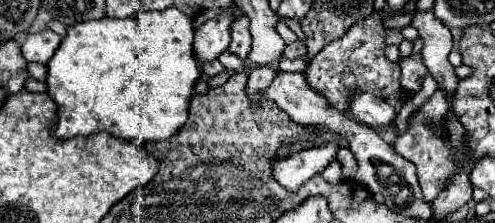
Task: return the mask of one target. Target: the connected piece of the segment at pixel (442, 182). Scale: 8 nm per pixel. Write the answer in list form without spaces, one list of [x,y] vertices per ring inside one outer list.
[[[410,118],[410,128],[396,138],[394,150],[416,166],[416,176],[422,188],[424,202],[432,206],[434,198],[442,192],[442,186],[446,186],[446,178],[450,176],[450,142],[442,138],[434,138],[434,132],[430,130],[430,126],[420,124],[418,118]]]

